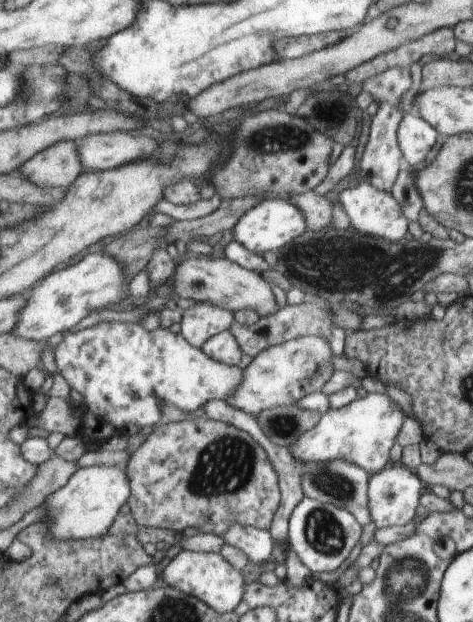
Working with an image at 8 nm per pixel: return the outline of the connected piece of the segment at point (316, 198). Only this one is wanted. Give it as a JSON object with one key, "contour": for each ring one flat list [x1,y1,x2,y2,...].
{"contour":[[314,191,303,194,295,194,289,197,293,205,297,205,303,215,305,215,306,225,309,230,321,231,322,229,332,228,333,204,327,196,317,195]]}

